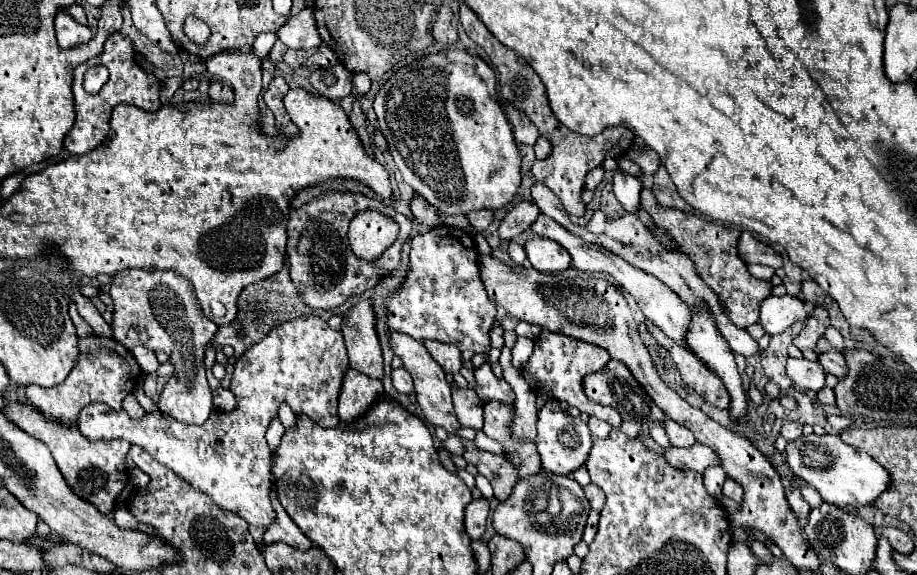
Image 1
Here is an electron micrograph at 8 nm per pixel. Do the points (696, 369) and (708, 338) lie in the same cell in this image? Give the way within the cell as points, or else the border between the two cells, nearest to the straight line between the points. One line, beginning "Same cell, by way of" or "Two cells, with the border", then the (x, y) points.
Two cells, with the border (686, 345), (695, 356), (703, 359), (703, 362), (706, 362), (707, 366), (722, 378), (731, 397), (730, 408)

